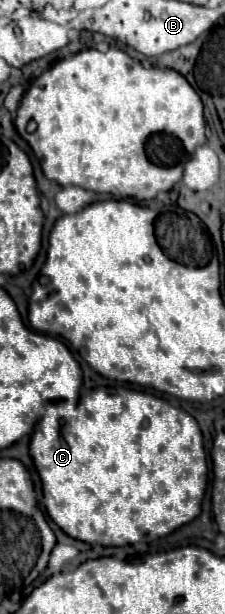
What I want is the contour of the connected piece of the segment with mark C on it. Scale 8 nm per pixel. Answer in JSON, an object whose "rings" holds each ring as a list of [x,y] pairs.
{"rings":[[[98,387],[82,396],[79,390],[77,402],[47,402],[41,422],[16,443],[28,445],[37,466],[42,486],[42,497],[37,498],[39,508],[71,538],[89,544],[127,546],[167,536],[201,512],[209,471],[199,424],[185,410],[153,394],[124,387],[109,394]]]}

